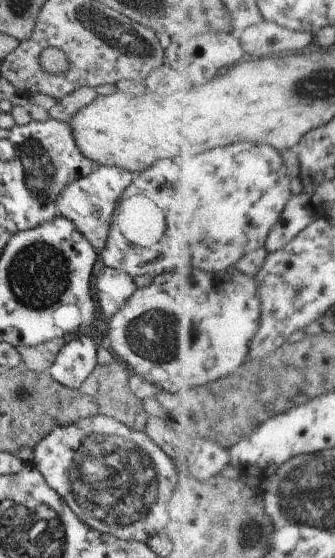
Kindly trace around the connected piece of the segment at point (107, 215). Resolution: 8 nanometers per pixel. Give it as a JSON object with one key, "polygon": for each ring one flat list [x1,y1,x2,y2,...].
{"polygon":[[95,165,90,174,72,181,61,190,56,199,56,208,59,215,71,220,75,227,101,251,108,238,108,231,116,205,135,176,129,170,117,166]]}

